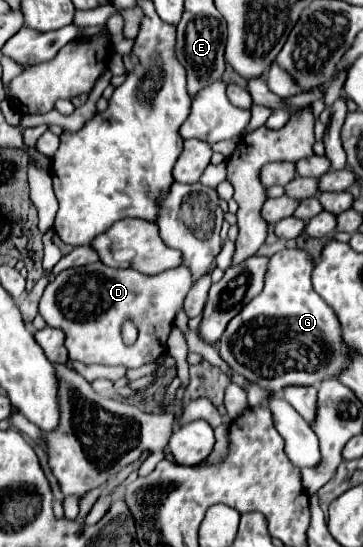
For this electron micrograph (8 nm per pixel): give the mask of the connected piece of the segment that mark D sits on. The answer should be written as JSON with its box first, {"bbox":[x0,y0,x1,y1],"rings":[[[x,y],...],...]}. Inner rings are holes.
{"bbox":[39,262,193,368],"rings":[[[95,262],[59,272],[41,296],[39,314],[45,318],[47,326],[65,332],[65,346],[71,360],[141,368],[167,354],[171,326],[175,324],[177,312],[183,310],[183,300],[191,286],[193,276],[187,266],[177,266],[157,276],[145,276],[137,274],[137,270],[109,268],[103,262]],[[125,320],[135,320],[139,330],[139,340],[133,346],[125,346],[121,340]]]}

